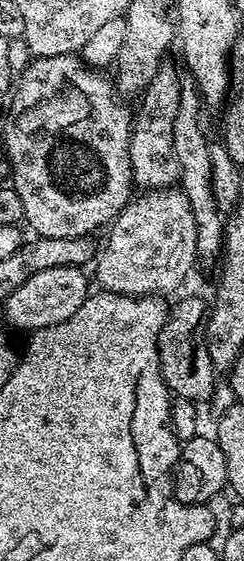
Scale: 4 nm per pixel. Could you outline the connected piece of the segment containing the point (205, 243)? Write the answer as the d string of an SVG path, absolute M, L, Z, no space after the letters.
M181 87L178 98L178 118L174 118L174 155L178 158L180 179L178 187L186 194L190 210L194 212L196 227L196 255L215 261L224 246L225 217L214 202L214 190L210 190L210 140L204 137L204 128L200 125L202 101L195 87Z

